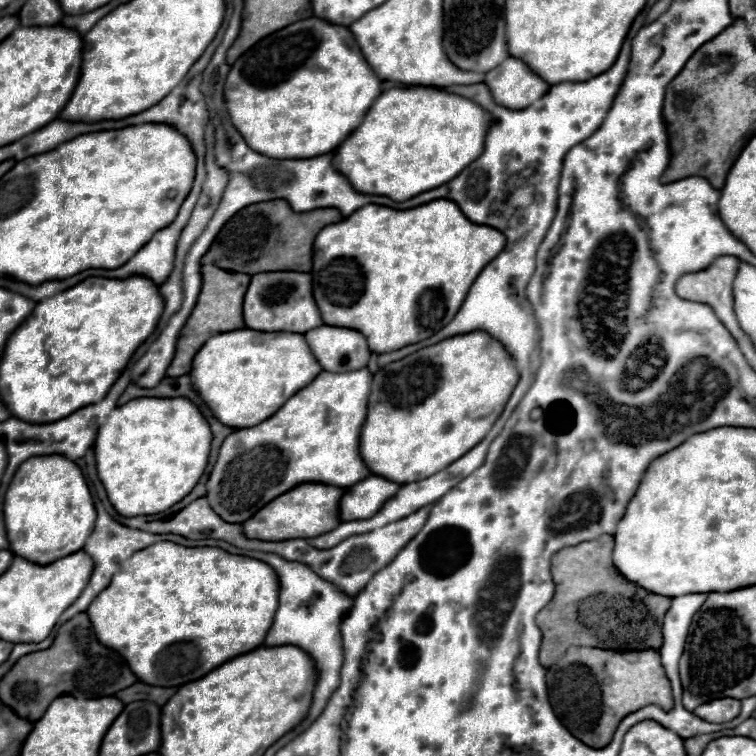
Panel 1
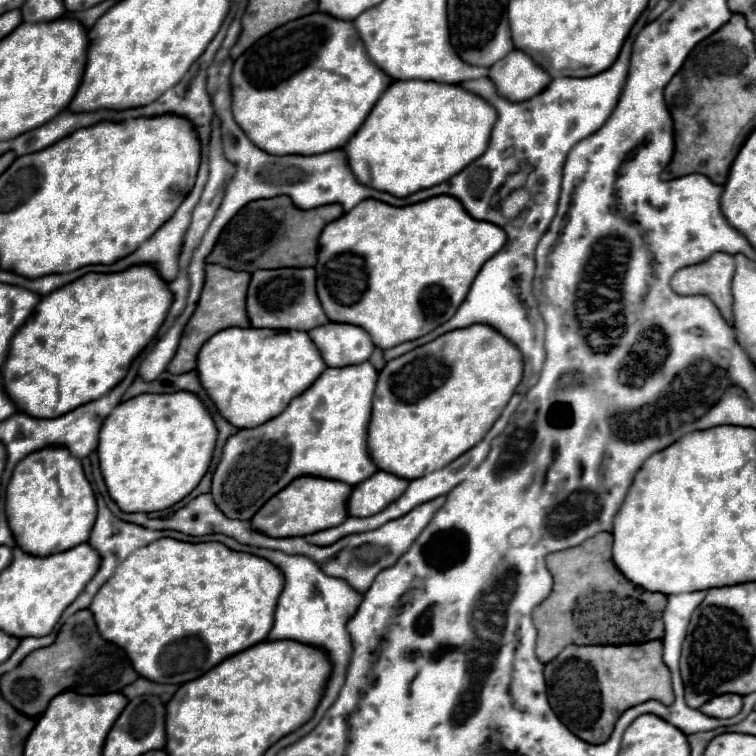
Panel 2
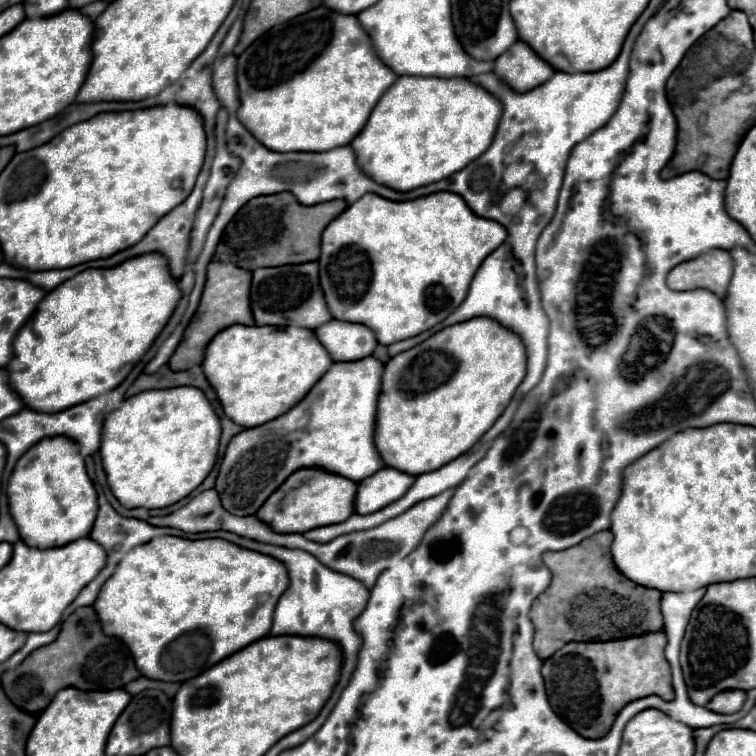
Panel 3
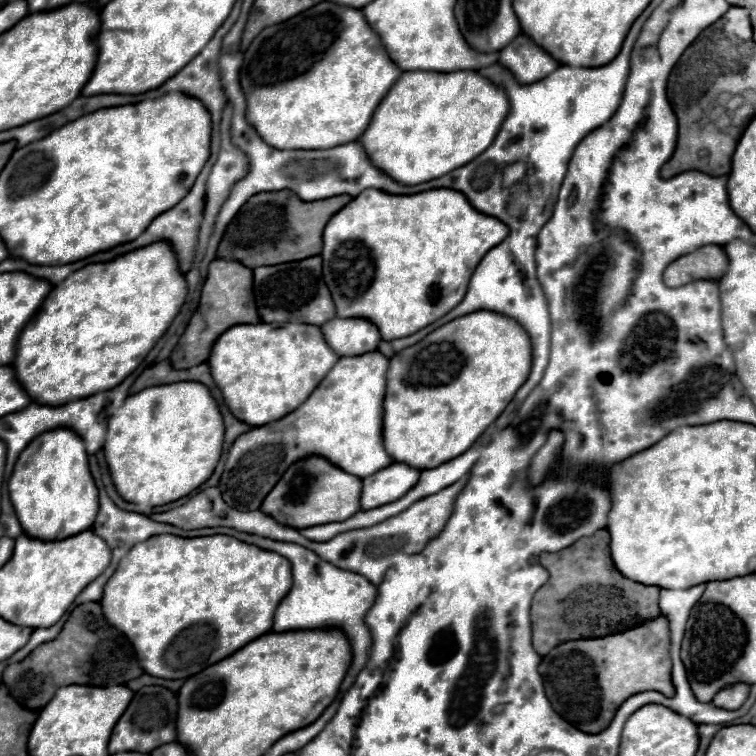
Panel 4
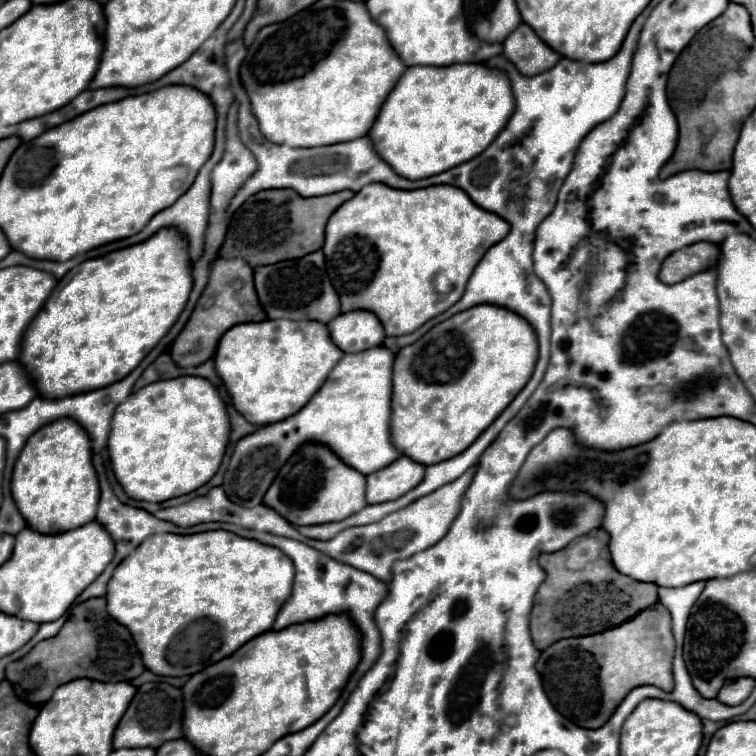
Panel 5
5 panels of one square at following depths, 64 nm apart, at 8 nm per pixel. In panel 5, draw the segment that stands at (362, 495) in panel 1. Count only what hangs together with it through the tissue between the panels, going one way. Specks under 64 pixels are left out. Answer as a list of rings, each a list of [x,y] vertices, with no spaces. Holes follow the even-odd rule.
[[[398,458],[390,466],[366,476],[366,504],[380,504],[382,500],[396,500],[418,486],[426,466],[412,462],[410,458]]]

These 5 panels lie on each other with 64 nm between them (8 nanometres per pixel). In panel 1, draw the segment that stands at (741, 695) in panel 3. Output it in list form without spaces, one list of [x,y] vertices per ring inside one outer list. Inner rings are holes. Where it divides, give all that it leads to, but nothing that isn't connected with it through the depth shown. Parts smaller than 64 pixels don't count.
[[[722,698],[722,700],[712,700],[708,704],[702,704],[694,710],[694,714],[702,716],[702,720],[710,720],[714,724],[720,722],[730,722],[730,718],[736,718],[740,714],[740,700],[734,698]]]

